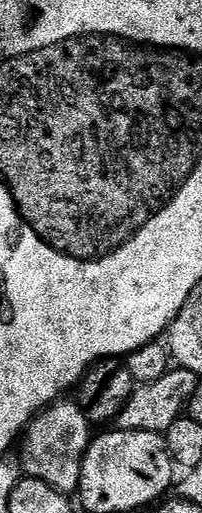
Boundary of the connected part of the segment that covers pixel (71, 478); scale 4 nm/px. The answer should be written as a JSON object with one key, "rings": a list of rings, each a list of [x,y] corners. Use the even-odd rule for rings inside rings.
{"rings":[[[60,399],[49,404],[25,428],[19,443],[22,472],[32,479],[51,485],[61,494],[74,494],[79,488],[82,461],[93,439],[93,427],[78,404],[71,399]]]}

